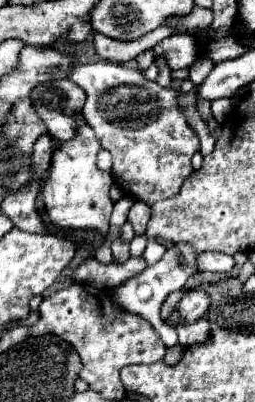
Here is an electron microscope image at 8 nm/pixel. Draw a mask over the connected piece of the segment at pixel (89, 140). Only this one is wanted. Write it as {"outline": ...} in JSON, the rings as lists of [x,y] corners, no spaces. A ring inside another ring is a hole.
{"outline":[[[75,113],[73,117],[77,121],[75,137],[59,143],[51,157],[49,177],[41,193],[45,211],[59,229],[99,229],[103,235],[107,235],[113,209],[113,201],[109,197],[113,177],[109,171],[99,171],[95,165],[95,157],[101,145],[95,139],[93,129],[83,119],[79,119],[79,113]]]}

